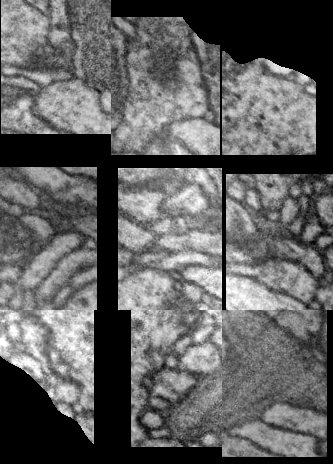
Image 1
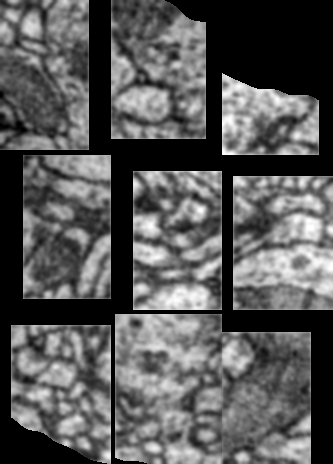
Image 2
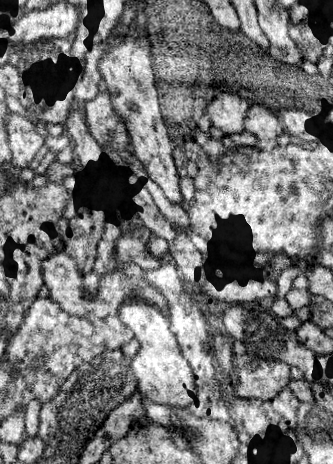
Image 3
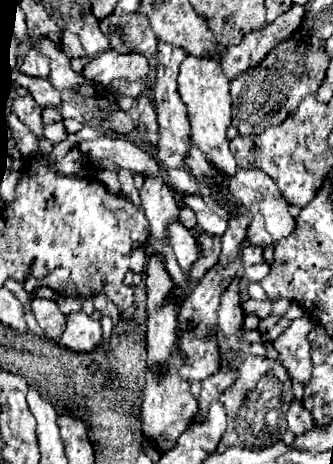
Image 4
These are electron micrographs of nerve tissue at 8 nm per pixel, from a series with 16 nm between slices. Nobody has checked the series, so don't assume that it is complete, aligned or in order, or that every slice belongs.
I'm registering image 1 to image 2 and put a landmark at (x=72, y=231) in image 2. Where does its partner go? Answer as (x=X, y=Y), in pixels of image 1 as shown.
(x=32, y=219)

